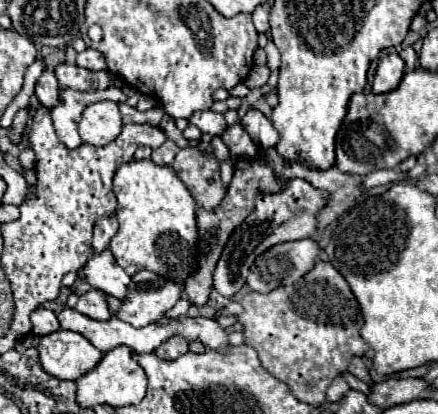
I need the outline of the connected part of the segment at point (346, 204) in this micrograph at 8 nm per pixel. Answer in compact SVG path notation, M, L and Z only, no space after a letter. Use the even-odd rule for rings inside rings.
M268 148L264 154L274 174L278 170L292 170L292 176L300 176L308 180L312 186L330 192L328 206L318 214L318 232L322 232L330 222L334 222L344 210L348 210L362 196L360 178L340 172L336 166L326 172L318 172L318 170L302 168L300 164L284 164L284 160L278 156L274 148Z

